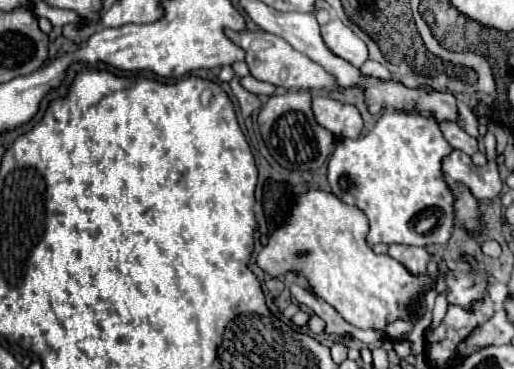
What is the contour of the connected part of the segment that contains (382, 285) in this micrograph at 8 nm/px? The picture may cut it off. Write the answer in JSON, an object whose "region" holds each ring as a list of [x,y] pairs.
{"region":[[[308,189],[298,197],[286,225],[270,235],[268,245],[258,253],[256,263],[270,277],[280,277],[286,271],[302,273],[322,301],[330,303],[348,323],[360,329],[382,331],[382,327],[400,319],[424,319],[426,303],[422,297],[430,289],[438,295],[446,293],[448,305],[460,305],[466,307],[466,311],[474,311],[474,305],[486,297],[488,275],[480,271],[472,255],[462,255],[462,261],[470,265],[470,271],[438,271],[436,281],[432,281],[428,273],[410,275],[410,271],[390,255],[376,255],[366,245],[366,233],[368,219],[360,209],[342,203],[332,193]]]}

